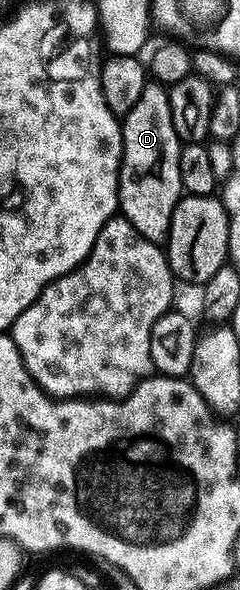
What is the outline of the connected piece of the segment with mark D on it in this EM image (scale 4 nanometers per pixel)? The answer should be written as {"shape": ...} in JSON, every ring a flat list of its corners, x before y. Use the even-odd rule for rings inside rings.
{"shape":[[147,82,140,99,128,110,128,114,121,117,122,126,122,161,118,175,118,207,121,215,145,240,161,245,166,239,172,210,176,210,178,201,182,199,182,183,180,182,180,150,182,141,176,134,176,126,172,126,172,106,170,93,163,85,157,82]]}

